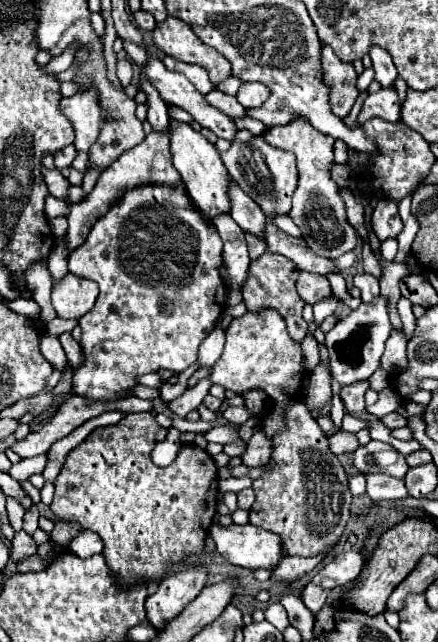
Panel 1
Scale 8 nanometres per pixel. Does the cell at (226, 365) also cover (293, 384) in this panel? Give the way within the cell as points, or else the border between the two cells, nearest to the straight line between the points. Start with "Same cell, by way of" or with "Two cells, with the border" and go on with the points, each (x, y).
Same cell, by way of (247, 363), (260, 372)

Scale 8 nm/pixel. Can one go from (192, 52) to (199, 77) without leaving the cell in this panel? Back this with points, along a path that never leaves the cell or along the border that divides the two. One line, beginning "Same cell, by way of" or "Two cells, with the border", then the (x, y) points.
Two cells, with the border (163, 55), (172, 56), (181, 62), (203, 66), (208, 72), (212, 85), (215, 85), (217, 88)

